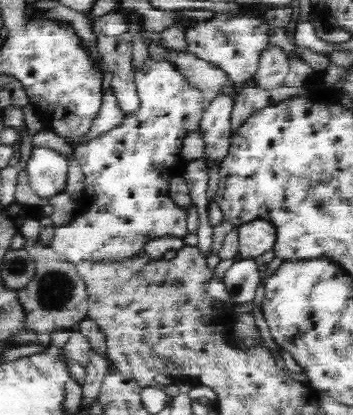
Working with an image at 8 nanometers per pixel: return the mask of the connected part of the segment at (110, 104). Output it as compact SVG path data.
M110 87L107 88L102 96L102 103L99 107L97 116L91 121L91 126L85 131L85 136L77 138L77 140L71 140L68 146L73 149L73 152L80 147L90 144L93 140L96 140L99 136L105 135L112 128L115 128L126 114L119 110L117 101L114 100L114 96L110 91Z

